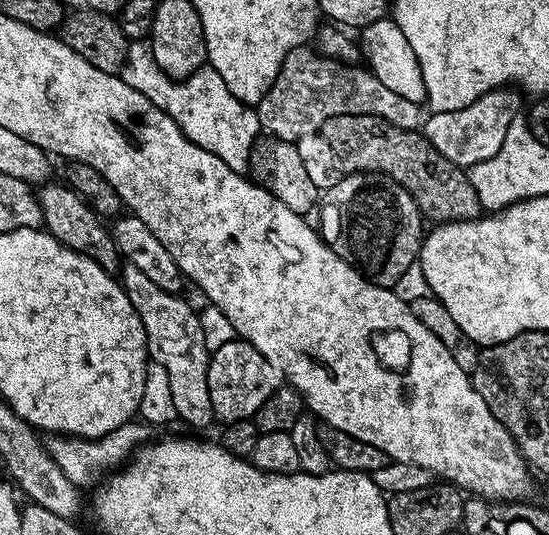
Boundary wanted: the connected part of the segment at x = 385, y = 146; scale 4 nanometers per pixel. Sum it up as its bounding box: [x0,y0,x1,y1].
[321,114,481,224]

